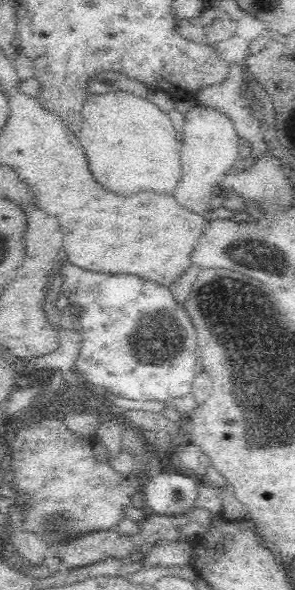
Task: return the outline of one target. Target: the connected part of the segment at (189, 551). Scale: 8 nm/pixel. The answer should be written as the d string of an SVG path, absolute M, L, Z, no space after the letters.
M177 541L174 543L155 544L146 558L147 566L193 566L195 550L192 543Z

